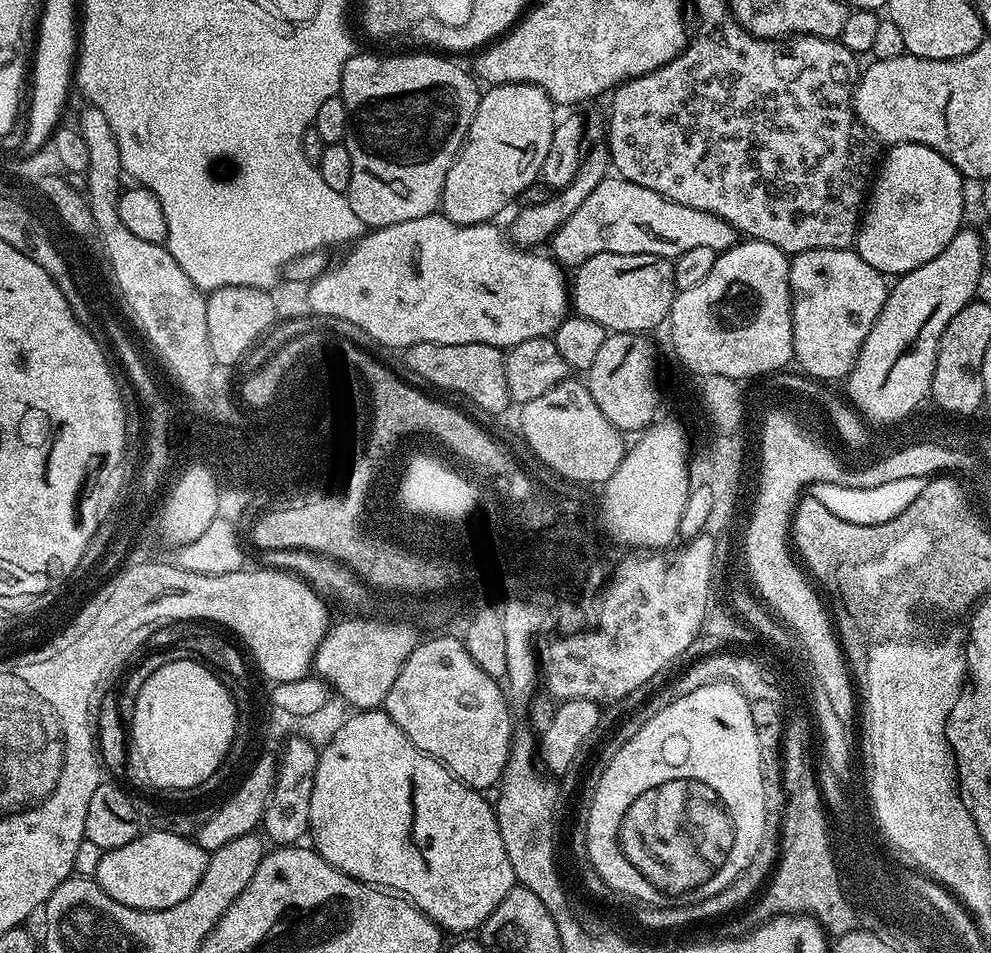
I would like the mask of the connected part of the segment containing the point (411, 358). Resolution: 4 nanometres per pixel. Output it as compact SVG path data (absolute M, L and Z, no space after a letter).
M418 342L403 349L402 356L414 375L421 376L426 383L433 384L444 392L457 392L458 395L465 396L484 412L504 412L510 408L504 365L506 356L499 348L485 344L450 346L438 342Z

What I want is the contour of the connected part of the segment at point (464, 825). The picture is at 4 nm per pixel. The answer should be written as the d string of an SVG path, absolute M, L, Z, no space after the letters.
M356 710L353 716L337 730L332 736L332 741L323 749L319 749L316 758L316 773L314 774L314 794L310 794L310 840L316 853L319 854L330 866L334 866L342 874L367 884L374 884L378 888L391 890L412 901L416 907L423 910L427 916L445 933L472 934L480 929L494 914L498 902L510 894L516 884L514 866L510 866L510 858L506 858L506 846L502 846L502 834L498 830L495 807L487 800L483 791L469 788L458 777L452 775L434 758L430 758L398 727L387 712L383 710Z

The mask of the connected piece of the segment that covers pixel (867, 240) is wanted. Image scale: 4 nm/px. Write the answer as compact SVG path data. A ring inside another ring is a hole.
M893 144L887 152L884 165L882 160L871 181L854 250L885 277L899 278L930 262L930 258L938 258L950 246L954 234L960 232L965 223L966 180L938 150L930 150L930 146Z

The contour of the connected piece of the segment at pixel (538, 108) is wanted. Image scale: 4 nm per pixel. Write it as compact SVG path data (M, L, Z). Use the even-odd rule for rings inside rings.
M498 84L487 91L481 95L468 138L456 155L456 161L450 166L450 174L446 174L446 186L440 199L442 215L459 224L487 224L495 221L495 216L508 203L511 205L516 196L522 194L522 190L536 182L544 165L546 150L550 150L550 138L556 129L557 117L552 116L552 99L538 86Z

